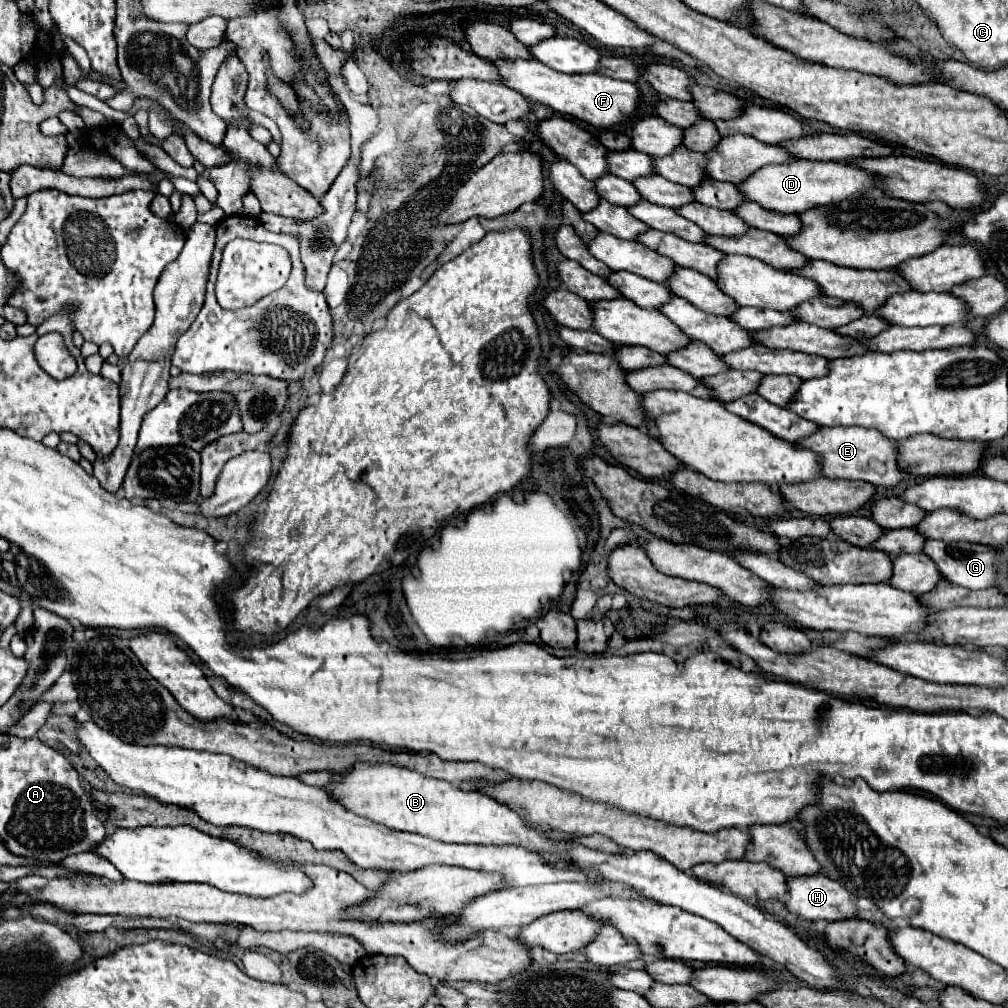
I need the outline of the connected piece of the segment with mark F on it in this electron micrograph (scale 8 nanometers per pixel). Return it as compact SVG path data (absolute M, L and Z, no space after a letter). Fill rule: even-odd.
M498 60L494 64L500 76L504 78L506 86L518 90L528 100L538 100L564 116L578 118L600 130L608 130L618 124L628 124L636 116L642 102L642 92L636 82L616 80L598 72L564 74L564 72L554 72L544 64L538 64L538 60Z

